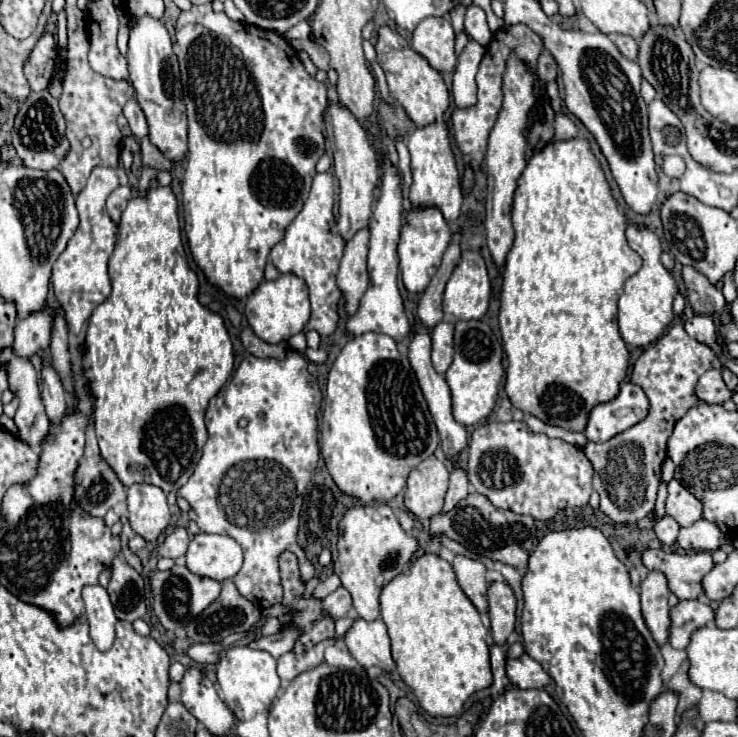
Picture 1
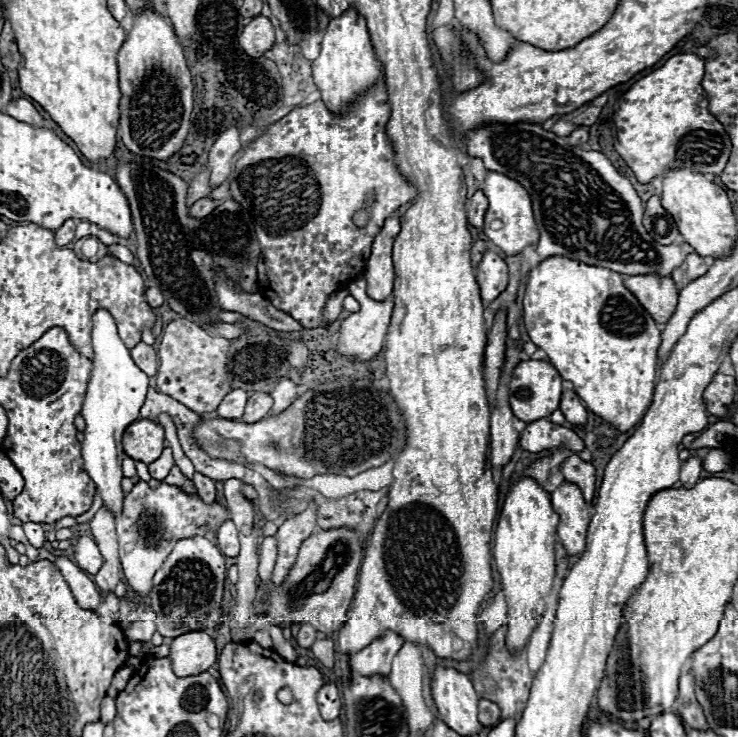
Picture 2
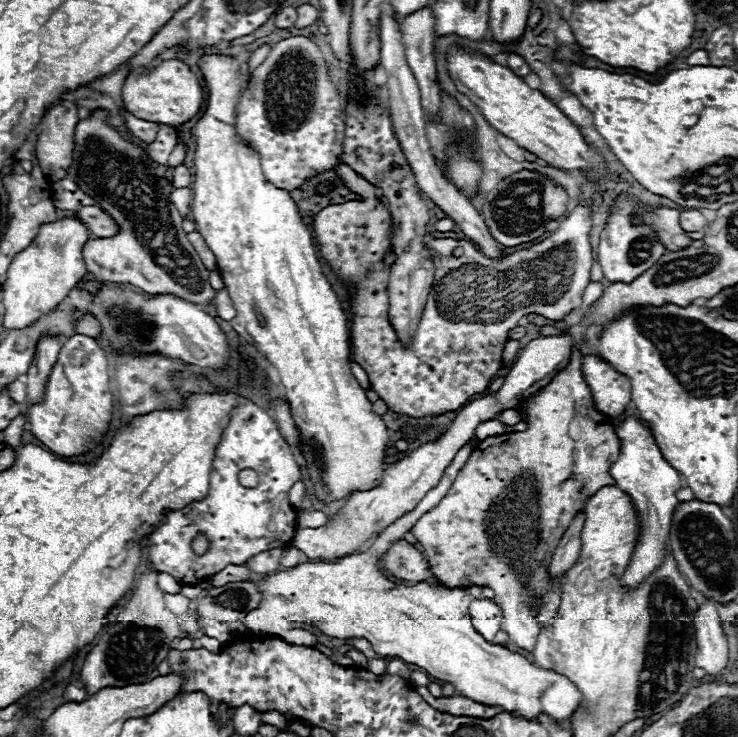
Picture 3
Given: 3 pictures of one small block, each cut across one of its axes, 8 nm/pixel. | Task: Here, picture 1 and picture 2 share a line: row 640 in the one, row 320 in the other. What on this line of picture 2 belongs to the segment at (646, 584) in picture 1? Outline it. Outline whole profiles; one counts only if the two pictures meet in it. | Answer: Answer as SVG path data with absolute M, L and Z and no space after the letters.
M628 276L626 288L638 298L638 302L652 314L656 322L668 322L678 304L678 290L672 276Z

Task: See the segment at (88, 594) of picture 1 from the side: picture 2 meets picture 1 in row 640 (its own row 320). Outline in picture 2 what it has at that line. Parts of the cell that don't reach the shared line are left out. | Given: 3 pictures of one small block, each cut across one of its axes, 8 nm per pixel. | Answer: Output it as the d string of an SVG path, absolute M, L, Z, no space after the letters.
M98 310L94 314L94 330L92 330L92 346L94 346L94 370L88 384L86 400L82 406L82 416L86 420L84 442L82 442L82 460L84 470L94 480L100 496L102 506L110 508L112 516L116 518L122 512L122 436L124 430L140 418L140 408L146 398L148 390L148 376L132 362L130 350L122 344L116 332L116 324L106 310Z

